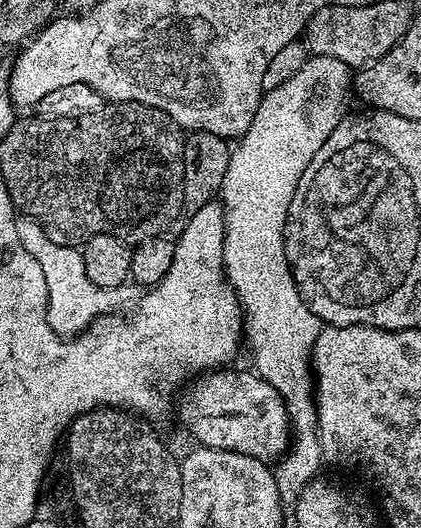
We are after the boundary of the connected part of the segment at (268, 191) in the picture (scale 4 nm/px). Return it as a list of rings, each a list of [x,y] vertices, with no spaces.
[[[311,54],[301,68],[293,73],[279,87],[264,93],[259,102],[257,112],[253,116],[253,124],[244,132],[243,137],[234,143],[229,160],[229,168],[225,172],[225,180],[221,191],[223,207],[223,268],[231,289],[239,298],[245,319],[245,342],[251,345],[251,362],[254,373],[264,378],[281,396],[287,405],[287,414],[293,423],[293,437],[290,447],[282,458],[274,463],[273,473],[279,485],[279,494],[284,503],[294,503],[301,494],[303,487],[315,480],[319,466],[324,465],[323,453],[319,447],[319,436],[315,420],[315,403],[313,401],[313,363],[311,353],[321,329],[319,317],[307,307],[307,302],[299,295],[295,277],[291,275],[291,266],[287,262],[283,233],[287,227],[289,204],[293,200],[293,192],[297,192],[297,184],[309,168],[313,156],[329,140],[333,128],[345,116],[343,105],[347,102],[347,93],[353,90],[353,70],[341,60],[333,56]]]

